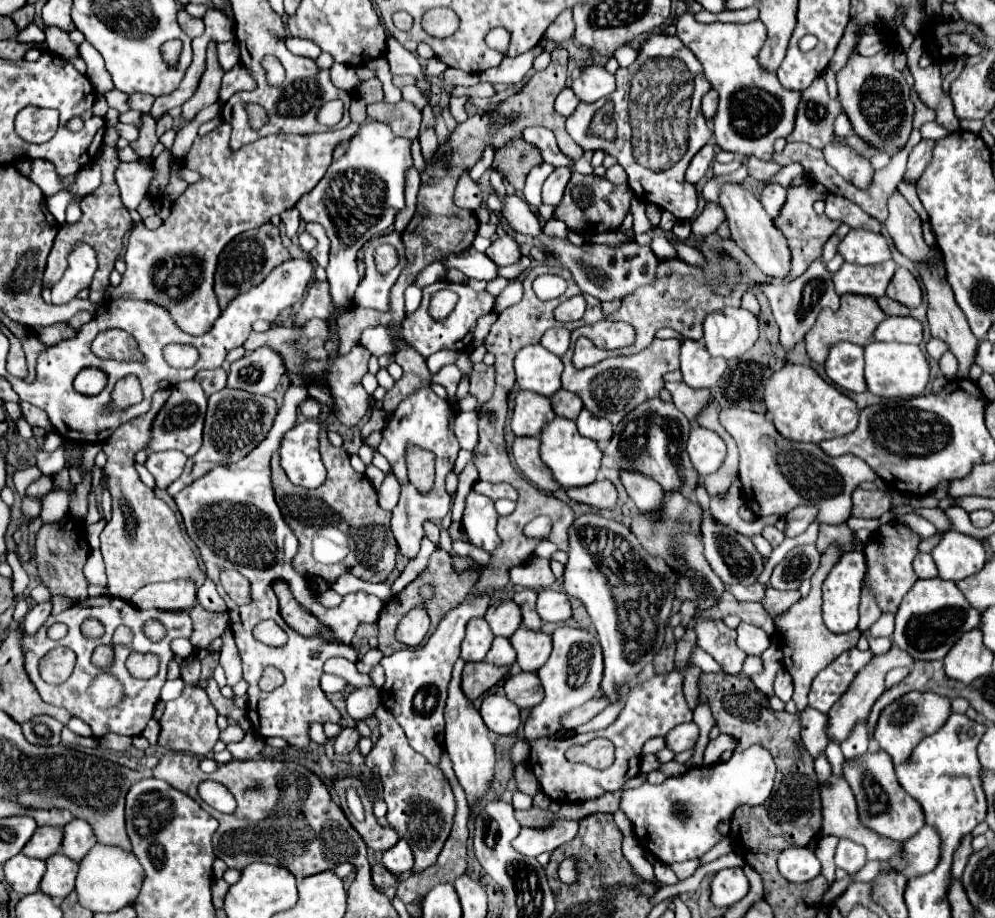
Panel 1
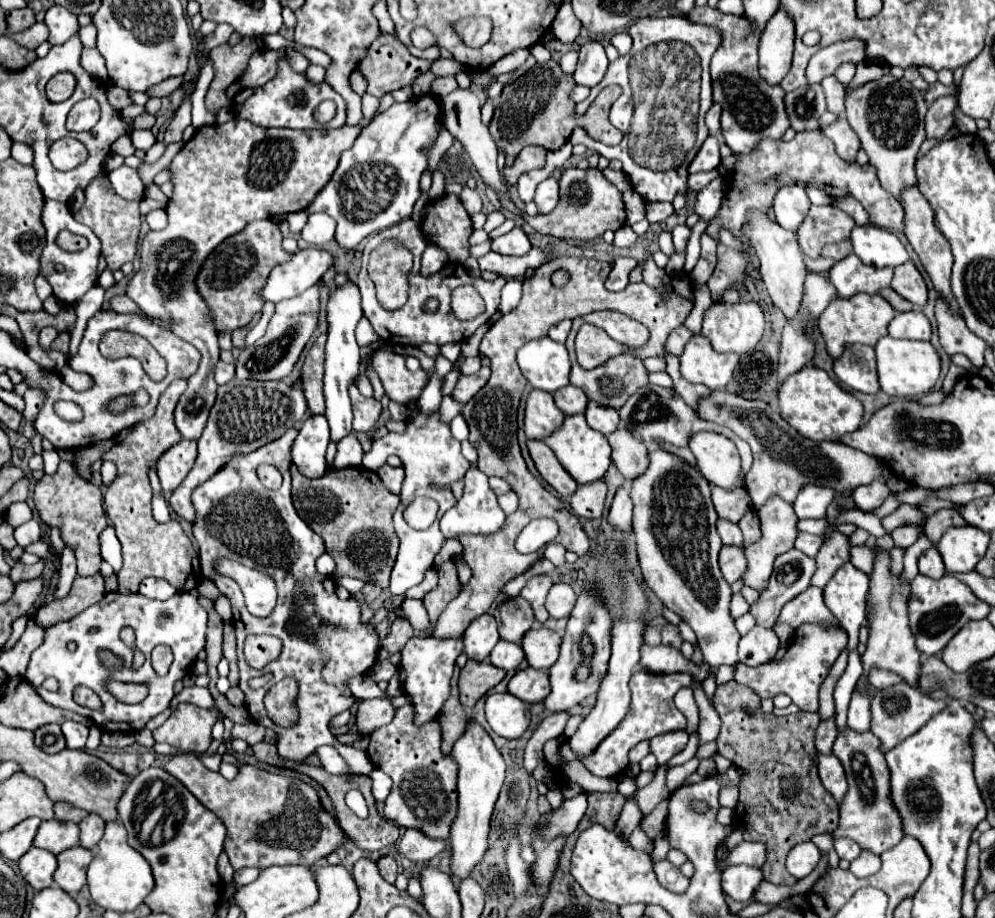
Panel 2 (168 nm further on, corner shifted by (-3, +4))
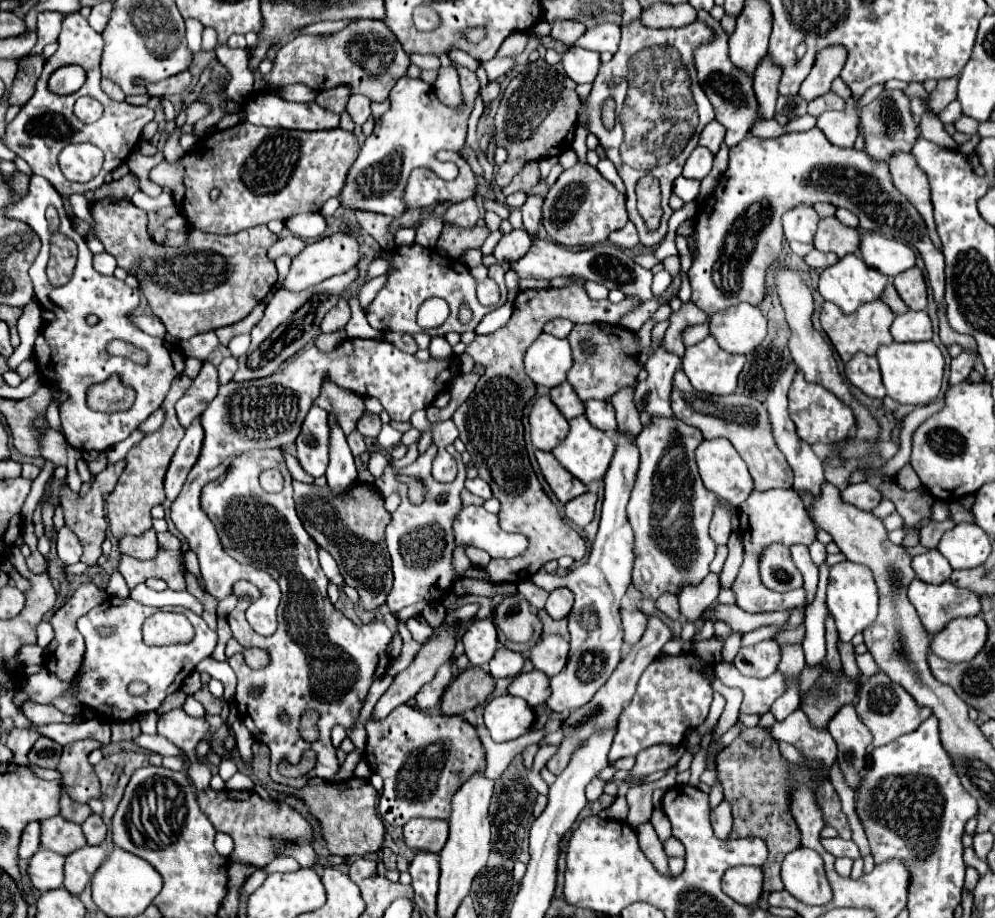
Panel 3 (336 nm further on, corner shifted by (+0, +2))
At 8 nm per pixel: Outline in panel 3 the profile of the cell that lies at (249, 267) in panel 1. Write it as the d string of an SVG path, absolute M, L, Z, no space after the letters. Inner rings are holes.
M116 197L98 199L92 203L90 215L94 223L74 219L76 231L84 237L90 233L96 235L100 243L106 247L106 253L116 257L118 267L124 267L128 273L136 275L136 279L142 283L144 297L148 299L152 313L164 323L166 331L176 341L186 341L198 333L214 331L218 327L226 327L242 321L268 295L268 291L278 281L278 269L274 261L268 257L268 249L278 241L278 235L274 235L266 225L258 225L254 229L246 229L234 235L210 235L202 231L192 231L190 243L186 247L170 249L170 247L156 245L148 237L146 213L126 199L116 199Z

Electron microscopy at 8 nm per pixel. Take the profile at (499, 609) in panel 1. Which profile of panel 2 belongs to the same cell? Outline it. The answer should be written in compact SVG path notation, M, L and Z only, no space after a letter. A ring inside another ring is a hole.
M523 597L507 599L497 607L499 633L501 639L511 643L521 643L523 635L533 627L533 609Z

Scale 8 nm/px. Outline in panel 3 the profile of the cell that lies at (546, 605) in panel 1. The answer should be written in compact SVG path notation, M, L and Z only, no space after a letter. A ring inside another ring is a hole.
M558 587L550 593L550 597L546 601L546 611L552 619L564 619L570 613L572 603L574 603L572 591L564 589L564 587Z

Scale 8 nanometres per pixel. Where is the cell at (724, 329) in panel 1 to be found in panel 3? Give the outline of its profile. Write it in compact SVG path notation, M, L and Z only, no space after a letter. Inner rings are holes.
M738 303L710 317L710 335L728 353L746 355L766 337L766 317L750 303Z

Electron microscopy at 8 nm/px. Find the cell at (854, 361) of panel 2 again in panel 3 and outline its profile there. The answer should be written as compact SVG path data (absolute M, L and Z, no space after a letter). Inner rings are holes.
M856 353L844 367L846 379L858 387L862 393L866 393L868 397L876 397L876 399L884 399L886 391L880 379L880 369L878 369L878 361L872 355L866 353Z

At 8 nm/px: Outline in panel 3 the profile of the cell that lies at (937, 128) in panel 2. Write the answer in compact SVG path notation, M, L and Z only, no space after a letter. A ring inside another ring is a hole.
M958 77L938 81L938 87L930 93L930 101L928 101L928 107L934 115L938 115L950 101L956 99L956 85L958 85Z

